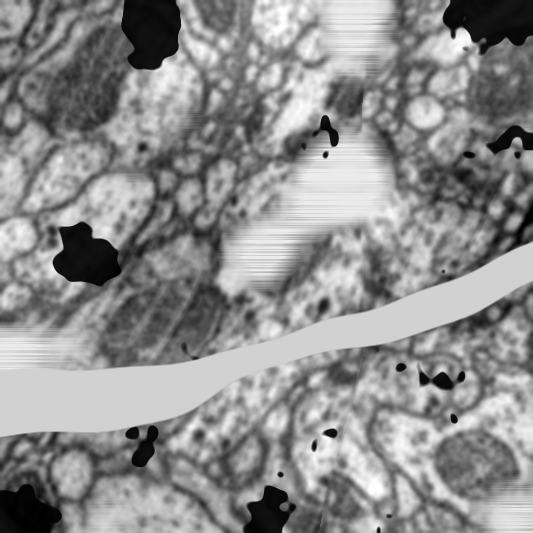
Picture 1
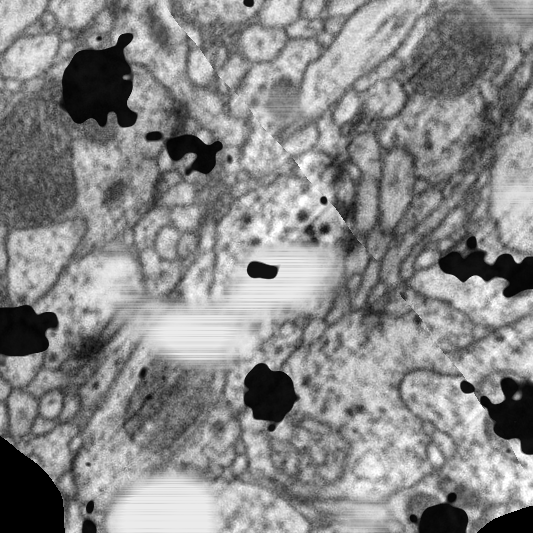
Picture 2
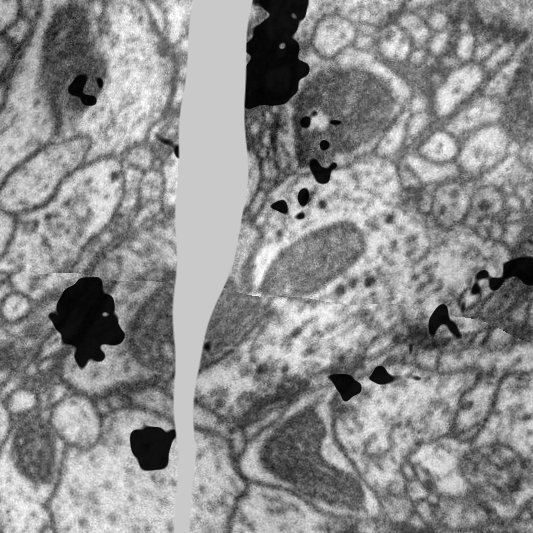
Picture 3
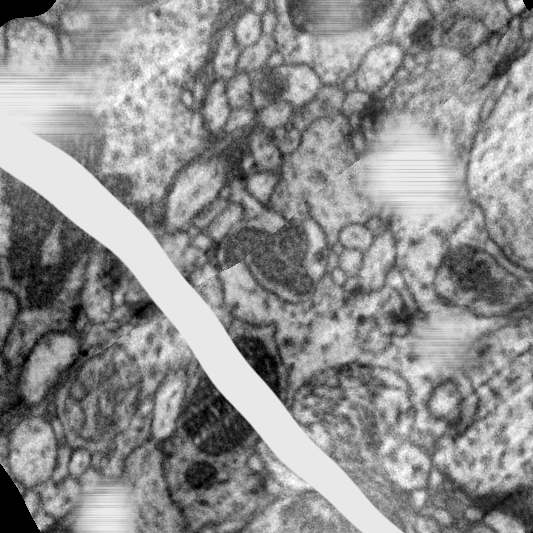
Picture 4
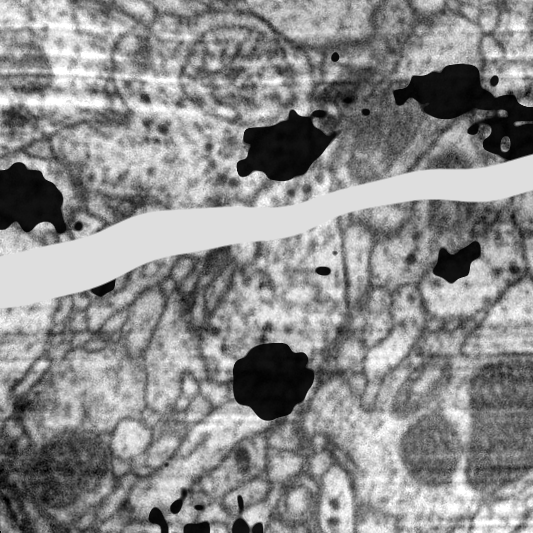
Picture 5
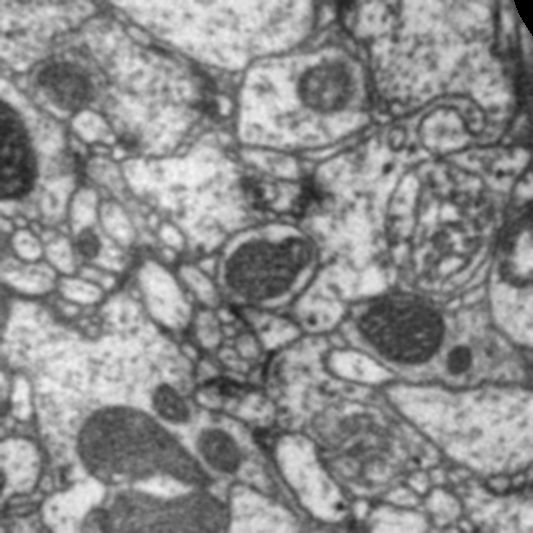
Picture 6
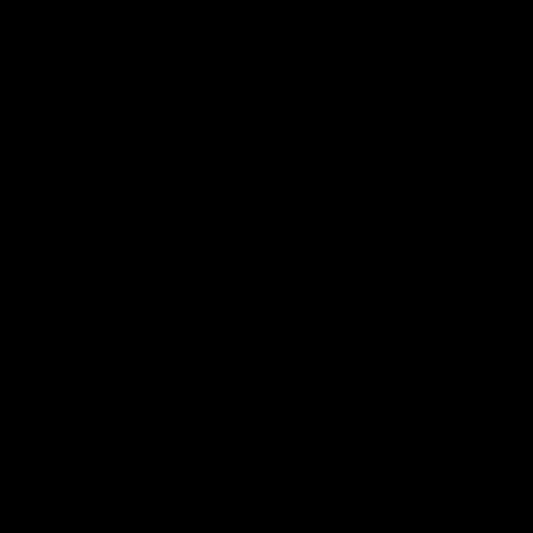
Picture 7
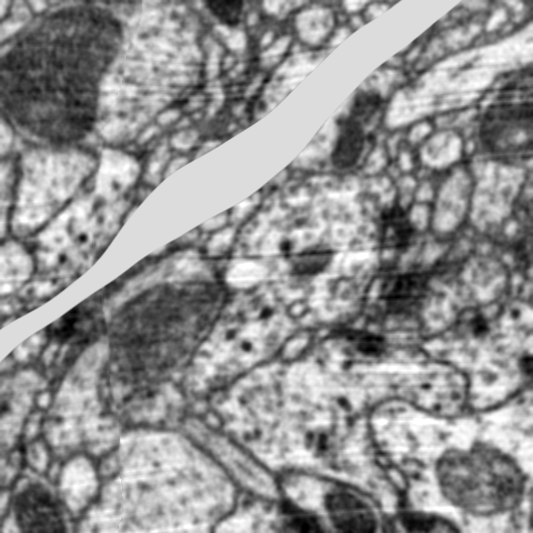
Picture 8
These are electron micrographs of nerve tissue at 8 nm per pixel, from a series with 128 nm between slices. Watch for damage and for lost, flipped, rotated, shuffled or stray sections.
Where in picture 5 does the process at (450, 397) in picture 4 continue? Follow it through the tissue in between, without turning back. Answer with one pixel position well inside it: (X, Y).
(29, 60)

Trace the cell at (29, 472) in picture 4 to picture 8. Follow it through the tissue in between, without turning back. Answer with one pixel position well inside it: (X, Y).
(6, 269)

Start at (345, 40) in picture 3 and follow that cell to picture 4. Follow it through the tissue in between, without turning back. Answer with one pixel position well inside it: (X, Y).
(256, 56)

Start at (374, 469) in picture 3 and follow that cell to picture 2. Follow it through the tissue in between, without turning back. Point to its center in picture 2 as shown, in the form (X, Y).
(335, 426)

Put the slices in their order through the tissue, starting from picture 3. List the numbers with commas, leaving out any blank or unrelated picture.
3, 1, 8, 2, 5, 6, 4

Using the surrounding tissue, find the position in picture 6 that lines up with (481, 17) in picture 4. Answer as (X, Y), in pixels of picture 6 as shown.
(64, 24)

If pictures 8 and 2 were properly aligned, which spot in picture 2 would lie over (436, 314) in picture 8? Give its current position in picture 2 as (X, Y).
(416, 254)

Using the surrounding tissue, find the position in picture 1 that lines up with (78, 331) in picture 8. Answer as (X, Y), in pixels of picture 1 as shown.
(63, 290)

